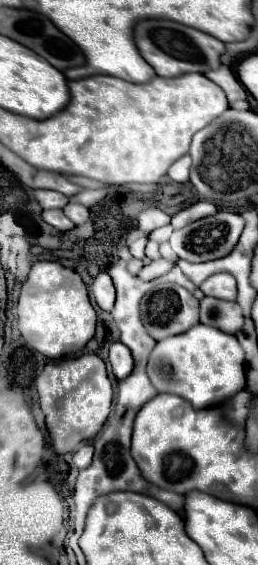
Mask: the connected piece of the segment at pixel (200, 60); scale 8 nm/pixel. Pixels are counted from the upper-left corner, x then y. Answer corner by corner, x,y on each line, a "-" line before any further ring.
143,20
135,26
135,42
145,56
145,60
155,68
159,76
183,76
189,72
215,70
221,66
221,54
225,52
225,44
201,30
169,22
169,20

